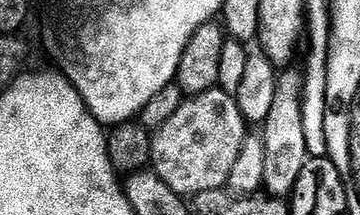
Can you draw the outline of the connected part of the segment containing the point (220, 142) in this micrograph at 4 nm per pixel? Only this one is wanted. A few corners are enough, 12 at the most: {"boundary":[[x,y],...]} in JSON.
{"boundary":[[230,94],[184,98],[150,170],[178,195],[227,187],[249,124]]}

